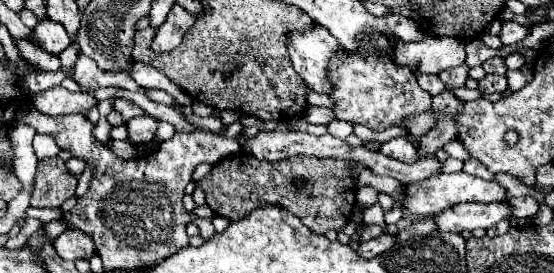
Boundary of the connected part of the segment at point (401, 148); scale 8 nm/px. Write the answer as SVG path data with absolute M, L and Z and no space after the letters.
M393 138L393 140L385 142L385 144L381 144L379 152L383 152L389 158L395 158L399 162L405 162L405 164L413 164L413 162L419 160L415 146L409 144L407 140L403 140L403 138Z

